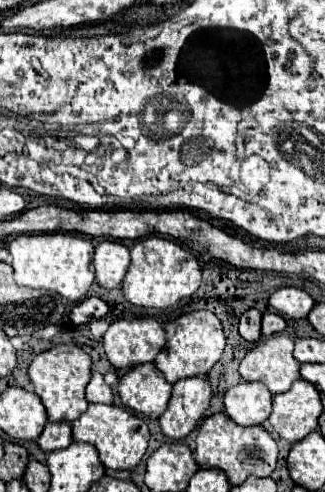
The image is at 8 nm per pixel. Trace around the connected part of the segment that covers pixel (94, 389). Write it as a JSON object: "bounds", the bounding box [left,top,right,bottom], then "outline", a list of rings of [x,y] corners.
{"bounds":[87,373,113,403],"outline":[[[93,373],[89,385],[87,385],[87,401],[89,403],[113,403],[111,387],[103,381],[101,373]]]}

